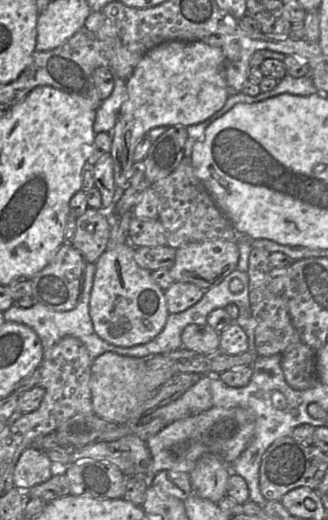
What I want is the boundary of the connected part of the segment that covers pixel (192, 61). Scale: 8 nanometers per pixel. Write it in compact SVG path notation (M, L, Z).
M168 41L147 52L126 80L127 99L122 104L116 124L112 130L111 156L114 181L121 192L128 186L128 172L134 162L134 151L139 139L151 129L159 126L199 124L218 112L229 97L225 78L225 55L221 48L200 41Z

